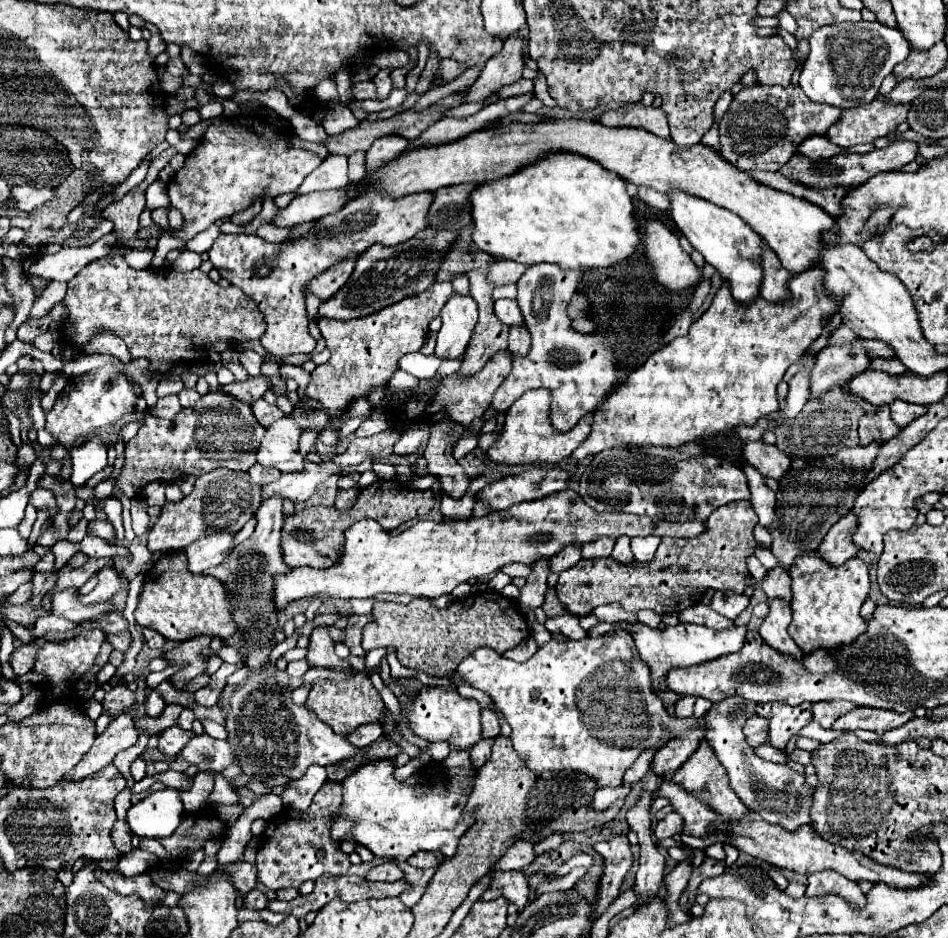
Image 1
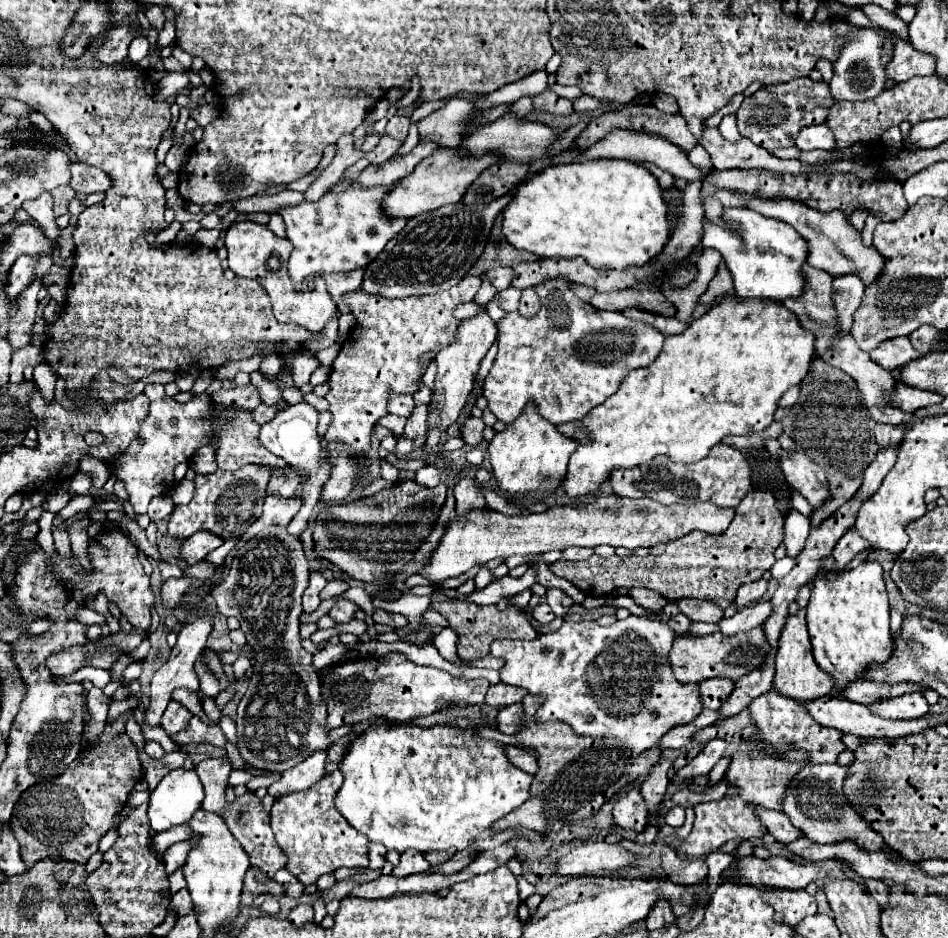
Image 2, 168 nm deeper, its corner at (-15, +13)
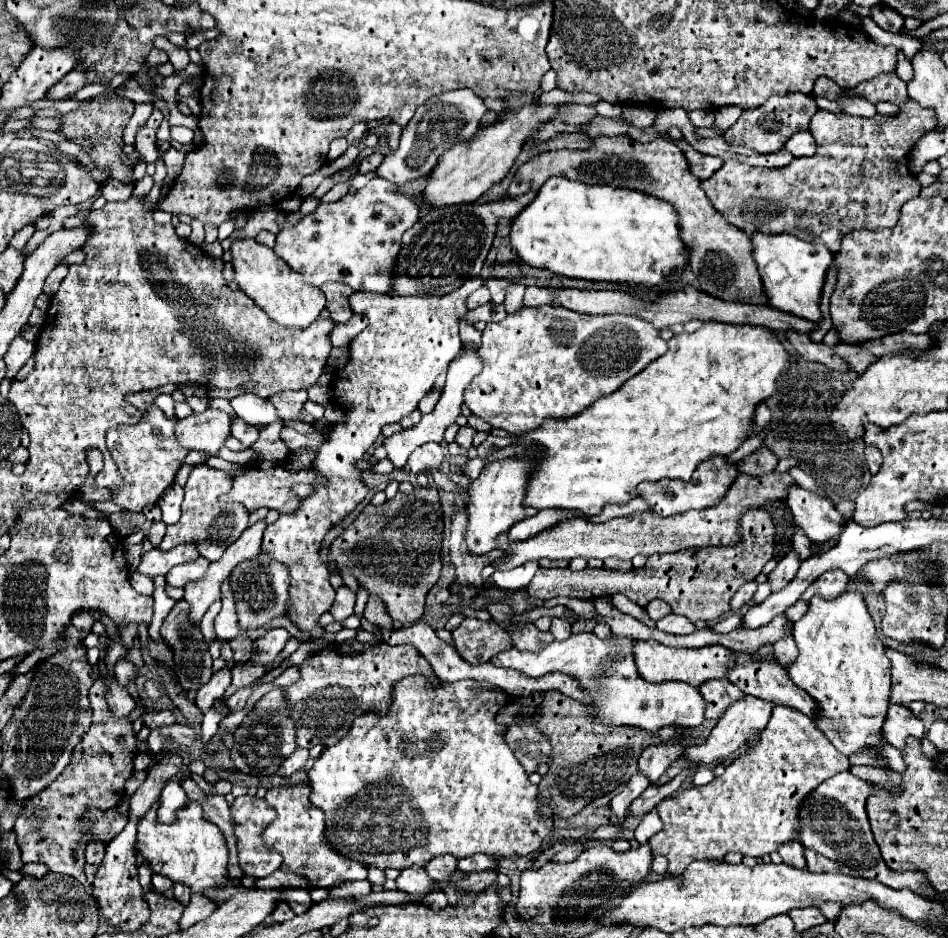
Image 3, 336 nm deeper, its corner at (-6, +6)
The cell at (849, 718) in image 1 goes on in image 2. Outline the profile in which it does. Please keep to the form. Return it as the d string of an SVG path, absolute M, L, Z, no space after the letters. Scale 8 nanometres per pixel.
M921 692L906 693L900 697L880 699L868 709L884 719L916 719L929 711L929 704Z

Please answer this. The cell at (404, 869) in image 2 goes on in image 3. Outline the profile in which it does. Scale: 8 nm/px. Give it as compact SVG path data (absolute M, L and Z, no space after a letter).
M411 866L401 870L401 876L397 878L397 886L403 892L411 892L419 896L425 896L435 890L435 882L427 876L423 866Z

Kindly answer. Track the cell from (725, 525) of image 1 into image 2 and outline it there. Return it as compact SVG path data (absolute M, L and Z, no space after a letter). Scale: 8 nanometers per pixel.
M754 489L736 507L736 517L720 535L692 531L686 537L670 541L662 555L648 557L600 557L592 555L584 561L558 561L550 565L552 573L574 583L590 597L604 597L620 587L648 587L668 601L680 599L712 599L720 607L728 607L742 583L752 583L774 565L774 549L782 543L784 517L776 507L772 493Z

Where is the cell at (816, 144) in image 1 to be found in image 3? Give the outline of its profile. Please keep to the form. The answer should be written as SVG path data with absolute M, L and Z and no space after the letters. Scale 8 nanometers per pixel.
M797 132L795 136L791 136L785 144L785 148L793 154L793 156L813 156L815 154L815 140L809 132Z

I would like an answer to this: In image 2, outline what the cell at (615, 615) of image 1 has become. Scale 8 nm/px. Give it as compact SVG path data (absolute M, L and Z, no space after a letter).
M636 587L636 589L630 589L630 597L644 609L652 609L652 611L658 611L662 609L668 601L664 597L660 597L660 593L652 591L652 589L644 589L644 587Z

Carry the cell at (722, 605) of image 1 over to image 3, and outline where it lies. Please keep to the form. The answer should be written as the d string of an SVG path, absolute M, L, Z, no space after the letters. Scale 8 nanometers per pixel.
M755 582L743 584L743 586L737 590L737 594L733 596L733 600L731 600L731 610L737 612L737 610L743 608L745 604L749 604L751 598L753 598L753 594L755 594L755 590L757 590L757 584L755 584Z

